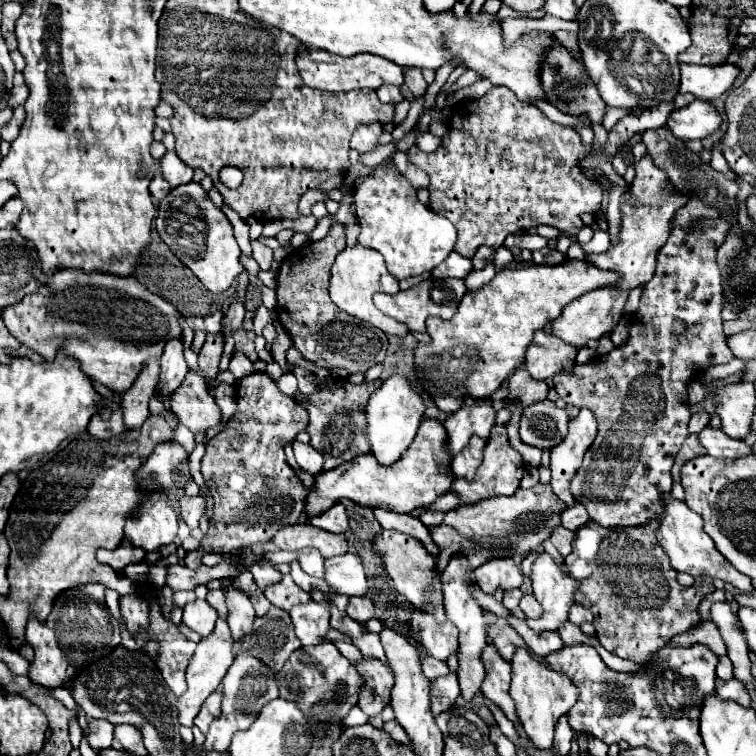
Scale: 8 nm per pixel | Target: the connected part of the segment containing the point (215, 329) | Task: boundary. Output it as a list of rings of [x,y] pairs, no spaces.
[[[221,310],[214,312],[213,314],[207,316],[204,319],[204,325],[206,332],[210,332],[210,334],[216,334],[220,331],[221,328],[221,320],[223,318],[223,314]]]

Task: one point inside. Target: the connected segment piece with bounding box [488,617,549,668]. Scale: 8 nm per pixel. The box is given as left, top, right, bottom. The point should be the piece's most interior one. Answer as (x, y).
(501, 634)

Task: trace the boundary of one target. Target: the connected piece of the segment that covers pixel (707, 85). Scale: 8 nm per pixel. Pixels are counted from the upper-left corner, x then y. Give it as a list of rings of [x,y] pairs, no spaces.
[[[680,64],[682,82],[680,94],[690,92],[702,100],[716,100],[736,82],[740,70],[734,64],[720,66],[698,66],[698,64]]]

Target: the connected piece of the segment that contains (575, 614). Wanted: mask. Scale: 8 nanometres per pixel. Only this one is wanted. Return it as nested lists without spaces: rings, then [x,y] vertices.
[[[574,604],[572,610],[570,610],[570,620],[580,626],[580,624],[584,624],[584,622],[592,622],[594,618],[592,618],[592,612],[590,612],[588,608],[584,608],[584,606],[580,606],[580,604]]]

